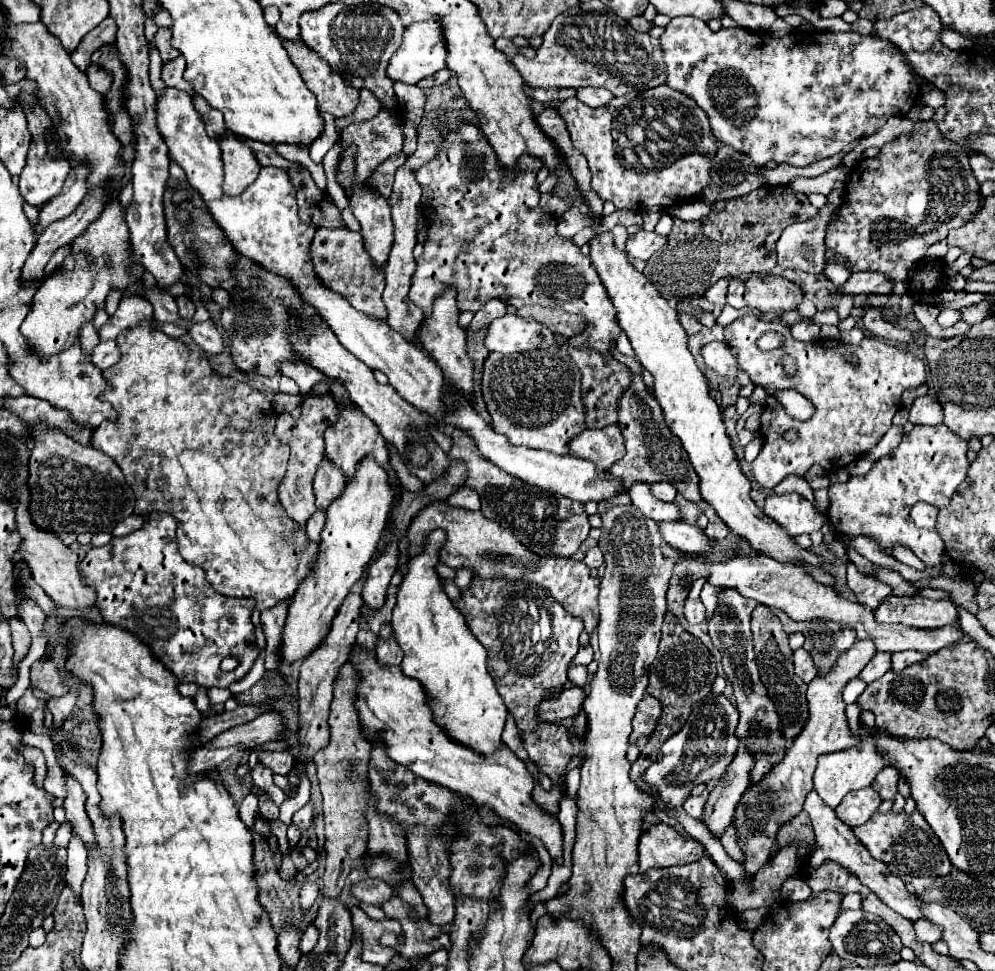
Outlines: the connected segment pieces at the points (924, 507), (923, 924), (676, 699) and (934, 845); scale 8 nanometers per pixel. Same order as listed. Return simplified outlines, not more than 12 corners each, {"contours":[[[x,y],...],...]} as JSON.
{"contours":[[[925,502],[911,510],[919,528],[935,530],[937,510]],[[925,920],[913,924],[917,938],[935,944],[943,928]],[[671,612],[651,664],[647,694],[661,718],[631,780],[643,780],[663,742],[711,692],[713,654]],[[875,814],[853,828],[903,876],[943,876],[951,862],[921,814]]]}

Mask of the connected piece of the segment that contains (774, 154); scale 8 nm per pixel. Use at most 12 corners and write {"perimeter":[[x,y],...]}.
{"perimeter":[[673,18],[667,84],[757,166],[809,166],[919,102],[857,32]]}

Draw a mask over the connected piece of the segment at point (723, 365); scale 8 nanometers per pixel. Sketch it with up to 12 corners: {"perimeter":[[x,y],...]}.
{"perimeter":[[711,342],[701,348],[707,368],[727,382],[737,380],[737,360],[729,346]]}

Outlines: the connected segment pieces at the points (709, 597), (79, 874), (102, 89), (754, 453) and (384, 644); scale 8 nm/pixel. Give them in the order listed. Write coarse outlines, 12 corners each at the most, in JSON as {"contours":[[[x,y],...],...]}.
{"contours":[[[706,582],[700,598],[706,609],[706,623],[717,609],[717,588]],[[73,834],[69,840],[67,886],[79,898],[87,850]],[[91,64],[87,68],[91,88],[103,96],[113,84],[113,74]],[[755,438],[744,450],[744,460],[748,463],[758,456],[762,448],[762,439]],[[393,634],[377,638],[375,652],[383,664],[401,664],[403,650]]]}

